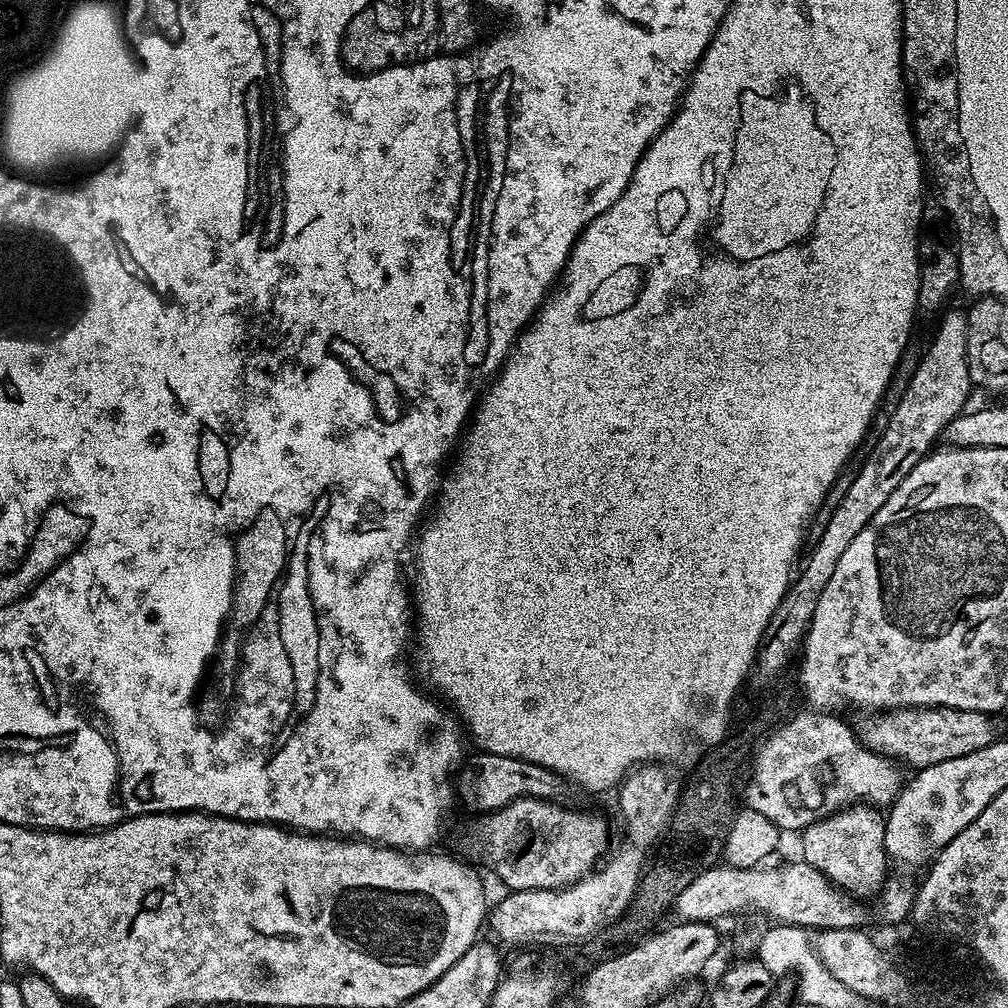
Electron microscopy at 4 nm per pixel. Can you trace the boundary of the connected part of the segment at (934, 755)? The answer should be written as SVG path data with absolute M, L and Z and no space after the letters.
M894 708L879 714L868 714L865 720L854 724L860 743L871 752L888 756L901 765L913 764L919 770L946 762L946 758L962 758L962 754L974 754L995 740L1001 739L1000 724L995 715L978 710L954 710L953 708Z

